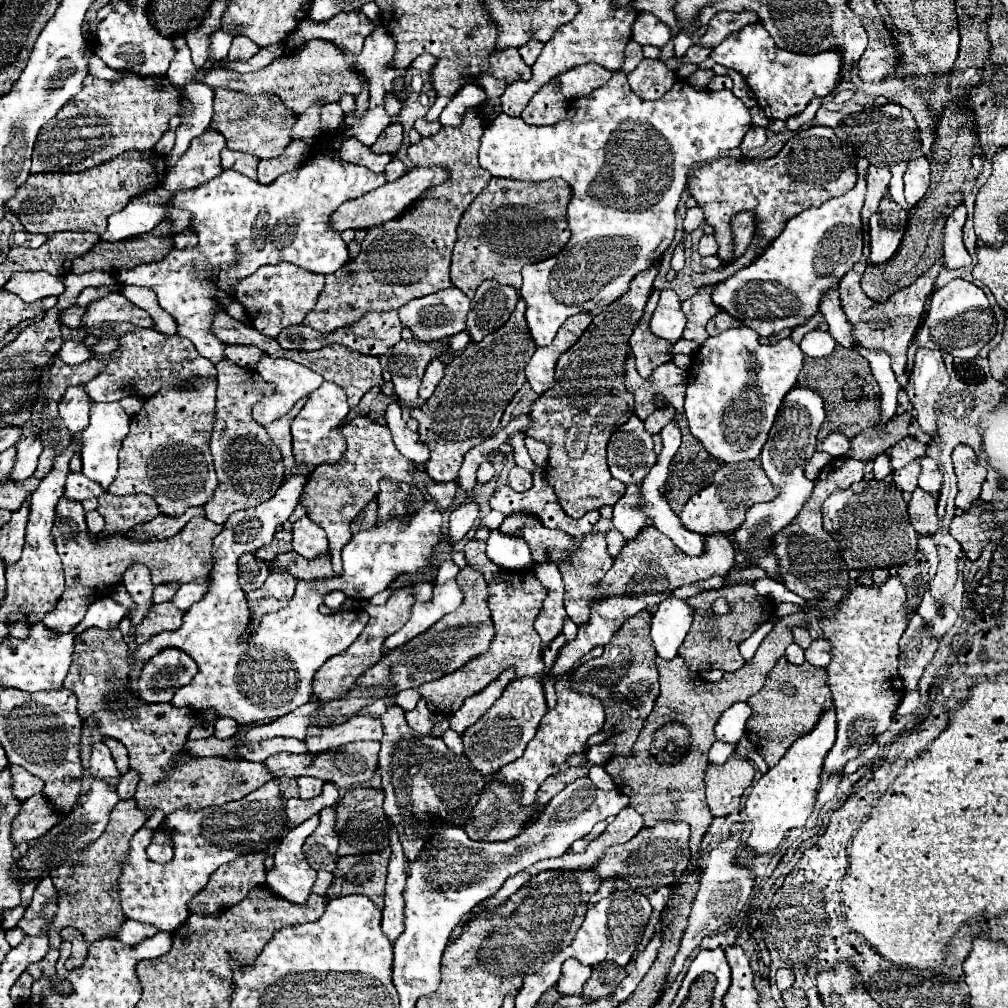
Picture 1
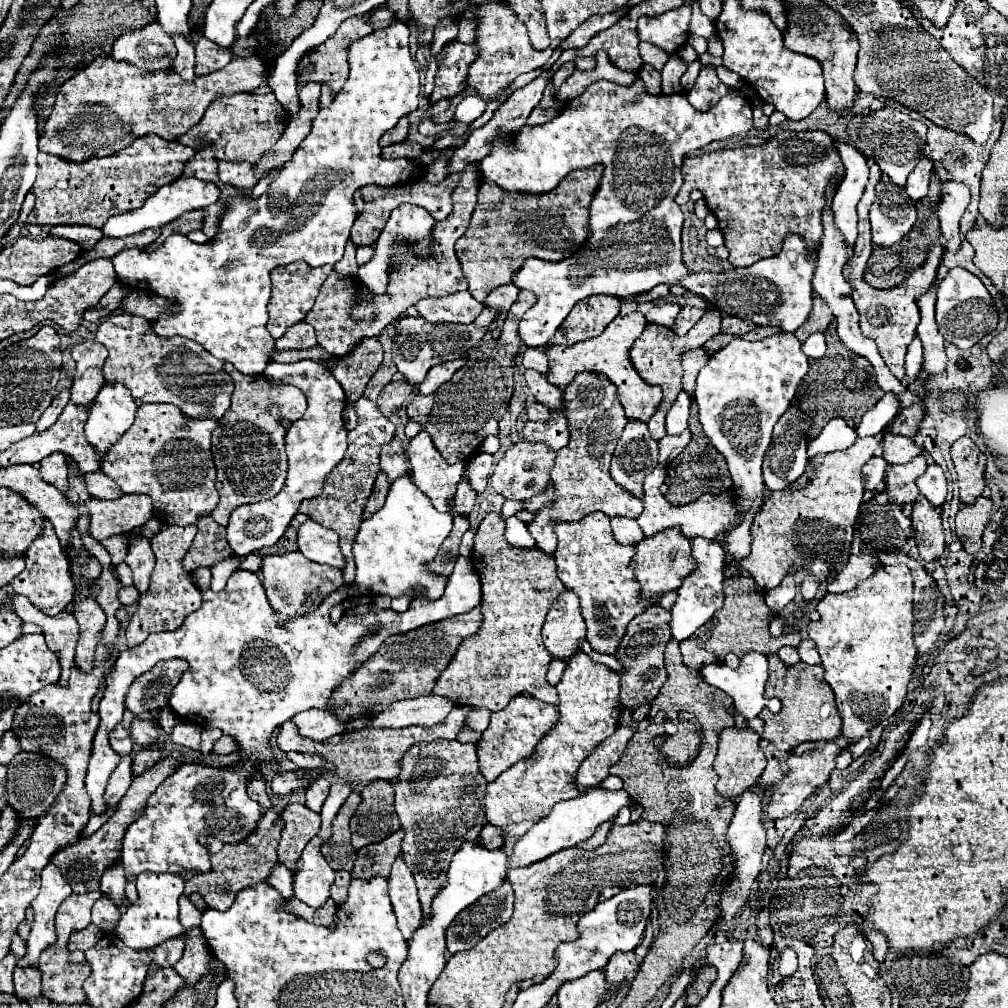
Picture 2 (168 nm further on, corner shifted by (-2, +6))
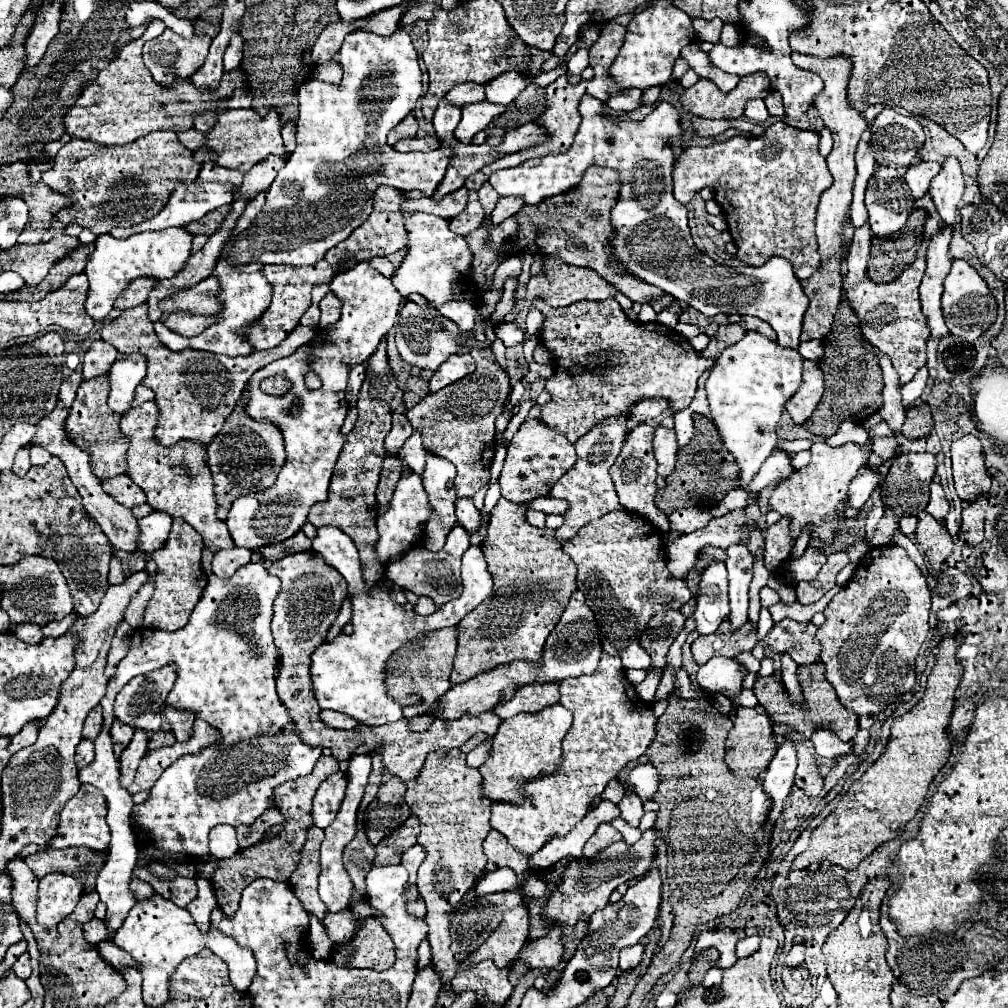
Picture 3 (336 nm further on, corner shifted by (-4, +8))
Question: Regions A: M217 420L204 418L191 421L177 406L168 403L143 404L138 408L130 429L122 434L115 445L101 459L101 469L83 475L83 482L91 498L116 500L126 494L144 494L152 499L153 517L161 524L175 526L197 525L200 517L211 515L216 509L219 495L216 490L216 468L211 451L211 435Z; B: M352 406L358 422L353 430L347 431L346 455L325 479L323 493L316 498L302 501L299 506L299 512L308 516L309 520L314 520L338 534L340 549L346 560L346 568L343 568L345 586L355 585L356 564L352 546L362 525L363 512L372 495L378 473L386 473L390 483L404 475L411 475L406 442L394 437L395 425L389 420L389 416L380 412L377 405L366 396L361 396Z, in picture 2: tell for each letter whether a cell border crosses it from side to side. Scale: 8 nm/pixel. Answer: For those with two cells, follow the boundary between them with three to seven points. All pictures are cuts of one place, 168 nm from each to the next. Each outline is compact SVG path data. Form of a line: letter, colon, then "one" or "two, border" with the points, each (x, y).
A: two, border (101, 468), (113, 480), (124, 492)
B: two, border (394, 438), (386, 442), (379, 450), (378, 463), (381, 470)

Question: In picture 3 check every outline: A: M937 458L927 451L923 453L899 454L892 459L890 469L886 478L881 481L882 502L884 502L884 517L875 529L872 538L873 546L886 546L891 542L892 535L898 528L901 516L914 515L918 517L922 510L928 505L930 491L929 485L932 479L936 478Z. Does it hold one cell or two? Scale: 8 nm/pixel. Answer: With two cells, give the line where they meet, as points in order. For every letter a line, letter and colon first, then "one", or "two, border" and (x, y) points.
A: one

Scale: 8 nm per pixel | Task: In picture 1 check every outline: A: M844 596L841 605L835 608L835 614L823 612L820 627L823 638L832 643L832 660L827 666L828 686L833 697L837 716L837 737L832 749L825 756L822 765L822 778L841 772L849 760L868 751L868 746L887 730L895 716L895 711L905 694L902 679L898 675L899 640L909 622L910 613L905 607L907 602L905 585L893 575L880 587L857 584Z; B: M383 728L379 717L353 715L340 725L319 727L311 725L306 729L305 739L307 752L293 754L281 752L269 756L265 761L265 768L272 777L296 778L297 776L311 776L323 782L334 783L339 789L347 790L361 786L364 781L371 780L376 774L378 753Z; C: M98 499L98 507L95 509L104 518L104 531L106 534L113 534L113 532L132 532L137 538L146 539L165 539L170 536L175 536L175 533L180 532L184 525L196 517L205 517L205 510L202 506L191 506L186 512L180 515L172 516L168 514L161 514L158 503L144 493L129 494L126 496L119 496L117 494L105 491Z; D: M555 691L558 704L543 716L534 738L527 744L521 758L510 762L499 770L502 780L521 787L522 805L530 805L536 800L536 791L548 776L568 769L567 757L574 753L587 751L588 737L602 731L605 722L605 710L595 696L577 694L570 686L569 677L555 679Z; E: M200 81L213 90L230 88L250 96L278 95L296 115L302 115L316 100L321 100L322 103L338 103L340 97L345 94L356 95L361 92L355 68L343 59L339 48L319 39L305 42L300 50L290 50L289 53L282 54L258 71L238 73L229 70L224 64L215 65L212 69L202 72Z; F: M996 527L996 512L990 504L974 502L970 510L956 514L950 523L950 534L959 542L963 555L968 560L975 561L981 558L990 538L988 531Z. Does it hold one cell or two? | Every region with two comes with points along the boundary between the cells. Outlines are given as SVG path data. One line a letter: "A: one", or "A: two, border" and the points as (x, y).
A: one
B: two, border (378, 741), (357, 740), (322, 752), (313, 753), (307, 751)
C: two, border (160, 514), (144, 523), (138, 524), (133, 530)
D: one
E: one
F: one

